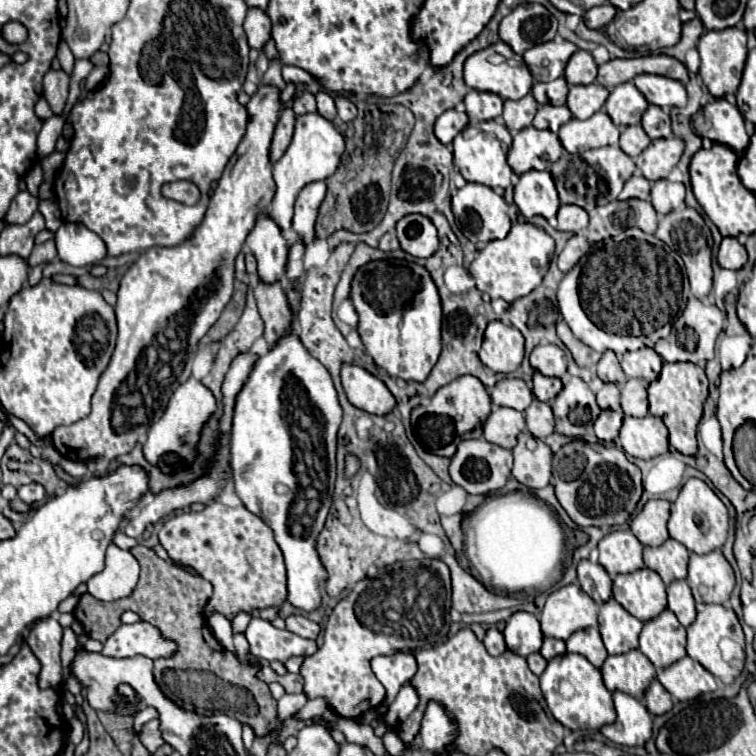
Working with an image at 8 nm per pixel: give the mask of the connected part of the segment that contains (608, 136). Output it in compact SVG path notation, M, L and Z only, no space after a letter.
M604 110L596 112L588 120L570 118L558 130L560 142L570 154L584 152L584 150L590 150L590 148L616 146L618 134L620 134L618 126L612 122L612 118Z

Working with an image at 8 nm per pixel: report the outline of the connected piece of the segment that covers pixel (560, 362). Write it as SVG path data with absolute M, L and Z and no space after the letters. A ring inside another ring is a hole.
M546 344L546 346L536 346L530 354L530 364L534 370L538 370L544 376L564 376L566 372L566 356L564 352L554 346L554 344Z

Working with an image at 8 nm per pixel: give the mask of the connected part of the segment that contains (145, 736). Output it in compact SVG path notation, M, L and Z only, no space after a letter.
M150 720L142 726L142 732L138 734L138 740L154 754L158 750L158 746L164 744L164 740L160 738L160 732L158 732L158 720Z

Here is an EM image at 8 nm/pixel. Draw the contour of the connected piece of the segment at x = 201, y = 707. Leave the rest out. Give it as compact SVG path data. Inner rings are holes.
M134 546L130 552L136 556L142 568L138 586L130 596L114 602L102 602L90 594L82 594L80 604L74 610L74 618L84 626L86 634L90 638L106 642L108 636L118 630L120 614L124 610L138 612L144 622L166 628L166 634L178 642L178 654L174 658L154 660L156 682L168 698L174 698L174 702L178 702L182 708L198 710L200 714L234 714L234 718L254 726L256 736L268 734L272 728L276 728L276 700L272 698L268 684L256 678L256 668L240 666L234 654L224 650L206 626L204 606L212 596L210 582L158 558L146 546ZM254 702L258 706L258 712Z

